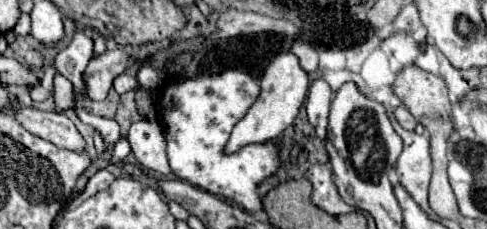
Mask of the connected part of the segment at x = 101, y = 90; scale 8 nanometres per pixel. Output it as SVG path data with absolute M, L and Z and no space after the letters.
M123 48L107 50L103 56L91 58L91 62L83 72L87 98L105 100L115 76L119 76L127 66L133 66L133 64L135 60L127 58L127 52Z

